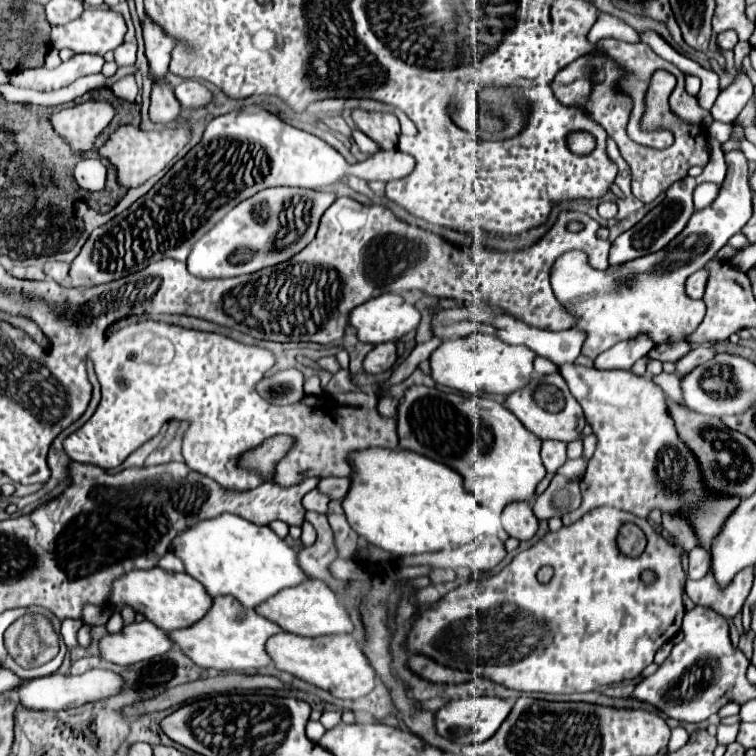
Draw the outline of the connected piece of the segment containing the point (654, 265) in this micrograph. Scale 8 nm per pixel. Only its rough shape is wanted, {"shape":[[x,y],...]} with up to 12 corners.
{"shape":[[725,154],[719,196],[667,248],[611,266],[581,250],[551,268],[595,360],[621,340],[685,340],[685,296],[751,216],[747,158]]}

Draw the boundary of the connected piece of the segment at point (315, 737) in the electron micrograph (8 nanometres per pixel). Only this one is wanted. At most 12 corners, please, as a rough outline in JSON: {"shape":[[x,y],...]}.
{"shape":[[307,722],[307,738],[319,742],[325,728],[321,722]]}

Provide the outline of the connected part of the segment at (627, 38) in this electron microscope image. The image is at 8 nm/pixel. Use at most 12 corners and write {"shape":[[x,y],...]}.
{"shape":[[599,14],[587,39],[639,42],[639,34],[625,22]]}

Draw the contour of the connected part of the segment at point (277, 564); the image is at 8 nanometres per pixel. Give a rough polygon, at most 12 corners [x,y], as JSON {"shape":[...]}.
{"shape":[[201,520],[171,552],[209,596],[255,608],[307,574],[269,526]]}

